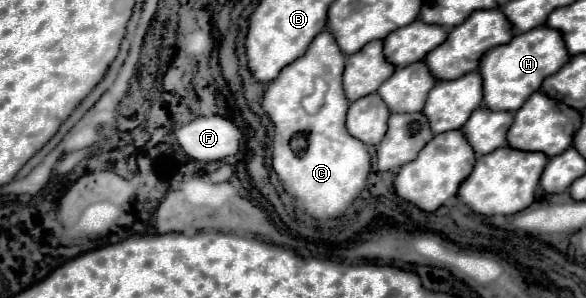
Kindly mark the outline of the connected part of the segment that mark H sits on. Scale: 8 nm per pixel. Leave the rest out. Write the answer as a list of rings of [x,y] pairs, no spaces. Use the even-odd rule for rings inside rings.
[[[547,26],[517,34],[511,42],[491,48],[483,54],[479,64],[479,74],[483,78],[483,106],[487,110],[519,110],[523,102],[541,88],[541,82],[549,74],[555,74],[567,60],[569,54],[565,54],[561,34],[557,34],[557,30],[549,30]]]

